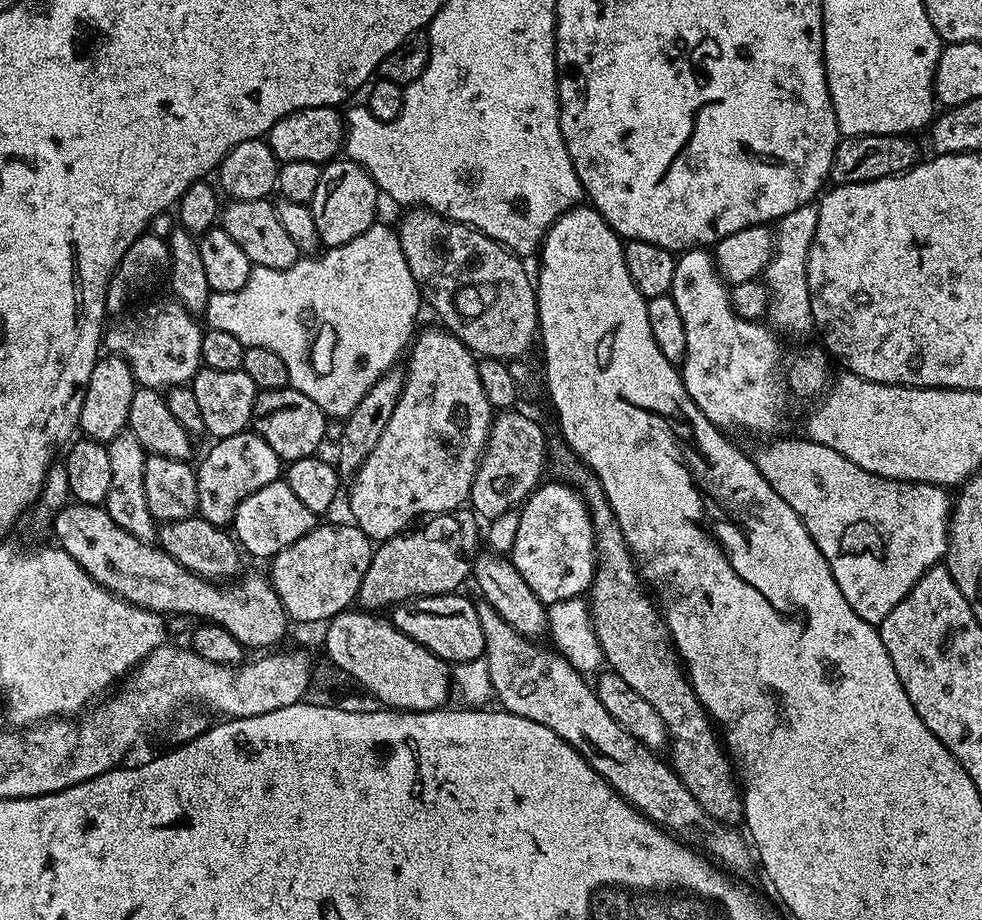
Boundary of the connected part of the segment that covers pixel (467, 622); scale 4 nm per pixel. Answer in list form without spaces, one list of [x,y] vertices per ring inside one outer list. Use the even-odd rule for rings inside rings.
[[[455,592],[404,601],[391,609],[390,619],[396,629],[426,646],[444,663],[455,666],[476,661],[483,657],[485,650],[485,635],[482,633],[481,619],[478,618],[478,606],[460,595]]]

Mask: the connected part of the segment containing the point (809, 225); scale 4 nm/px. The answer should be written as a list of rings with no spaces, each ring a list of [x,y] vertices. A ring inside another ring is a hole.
[[[815,203],[798,206],[798,210],[783,216],[774,228],[776,247],[762,279],[768,285],[767,319],[771,327],[781,333],[804,332],[813,327],[808,289],[808,251],[814,242],[814,230],[818,230],[818,207]]]

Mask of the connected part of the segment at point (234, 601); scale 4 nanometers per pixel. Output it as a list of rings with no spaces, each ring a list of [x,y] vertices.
[[[69,502],[56,516],[54,540],[63,552],[78,562],[78,566],[82,566],[82,570],[86,570],[86,574],[94,578],[94,582],[115,596],[151,612],[205,616],[205,621],[224,627],[245,649],[271,649],[276,646],[271,644],[278,643],[290,627],[286,610],[267,575],[245,575],[236,582],[241,584],[231,586],[201,580],[174,562],[163,548],[122,530],[122,526],[118,526],[101,505]]]

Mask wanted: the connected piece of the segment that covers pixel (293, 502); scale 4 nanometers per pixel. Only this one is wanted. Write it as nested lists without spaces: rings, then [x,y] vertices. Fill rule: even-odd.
[[[278,479],[270,482],[270,486],[262,486],[262,490],[250,494],[250,498],[246,498],[242,506],[238,506],[230,528],[239,547],[247,555],[249,552],[252,556],[271,558],[286,550],[286,546],[298,542],[302,534],[310,534],[310,530],[314,530],[317,523],[317,513],[312,512],[297,498],[287,482]]]

